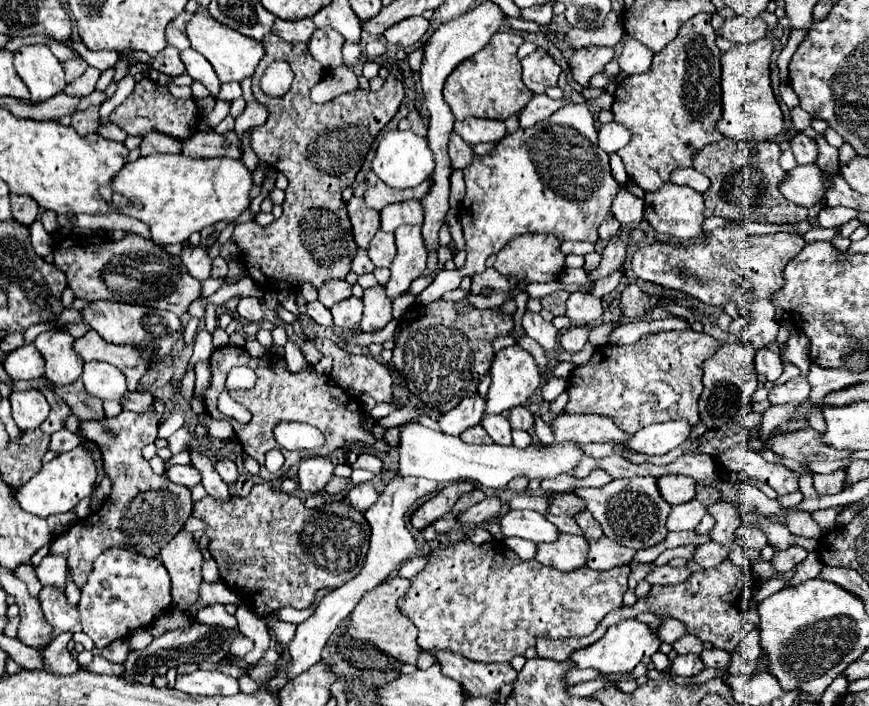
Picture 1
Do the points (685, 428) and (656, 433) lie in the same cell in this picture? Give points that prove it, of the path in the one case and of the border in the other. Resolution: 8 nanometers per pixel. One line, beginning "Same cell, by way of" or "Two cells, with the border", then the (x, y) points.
Same cell, by way of (670, 429)

